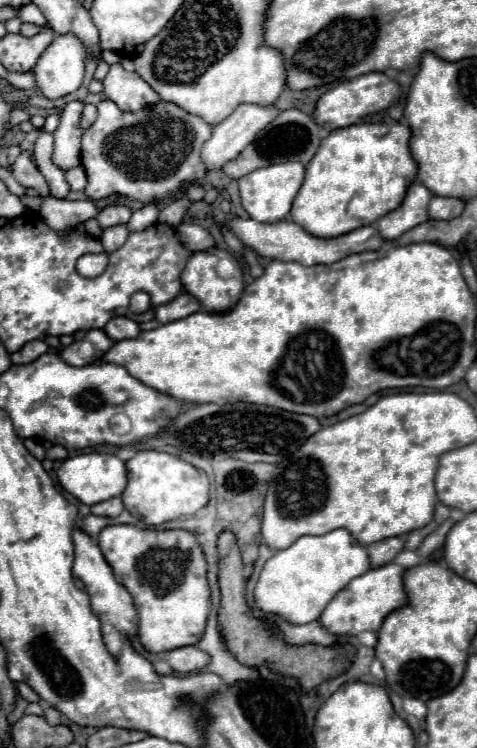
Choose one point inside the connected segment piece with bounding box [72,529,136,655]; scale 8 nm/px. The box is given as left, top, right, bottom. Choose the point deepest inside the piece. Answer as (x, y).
(110, 600)

